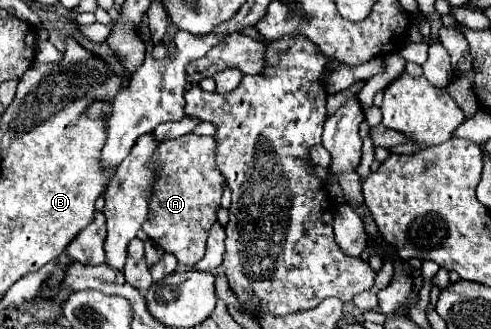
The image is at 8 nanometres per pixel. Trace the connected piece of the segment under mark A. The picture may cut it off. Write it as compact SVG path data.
M185 134L161 142L149 162L159 174L153 182L149 216L143 222L143 232L157 242L159 248L173 254L179 266L193 266L203 258L209 228L217 222L215 214L221 206L221 184L225 180L215 164L215 146L211 136Z

